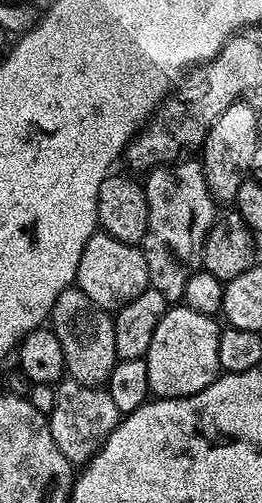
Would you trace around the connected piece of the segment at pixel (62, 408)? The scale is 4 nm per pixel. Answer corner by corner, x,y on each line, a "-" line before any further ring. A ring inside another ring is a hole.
64,379
55,386
55,390
54,411
47,414
50,435
54,435
58,451
62,451
73,466
83,467
104,446
105,439
114,431
122,415
114,399
110,399
107,388

